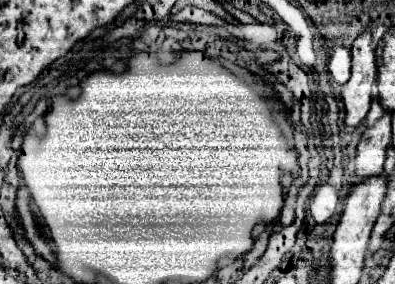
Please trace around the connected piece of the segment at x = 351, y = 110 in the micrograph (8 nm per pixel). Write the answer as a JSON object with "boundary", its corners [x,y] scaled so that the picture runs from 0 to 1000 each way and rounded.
{"boundary":[[[927,99],[891,155],[891,268],[866,310],[876,373],[876,444],[901,451],[937,387],[942,296],[952,282],[952,197],[942,169],[942,113]]]}

